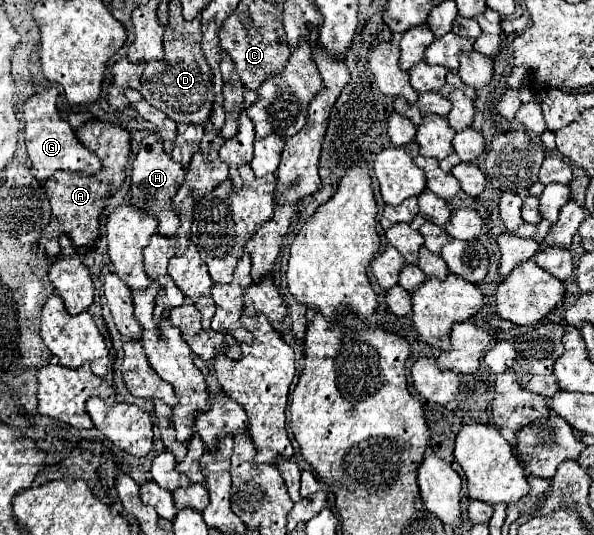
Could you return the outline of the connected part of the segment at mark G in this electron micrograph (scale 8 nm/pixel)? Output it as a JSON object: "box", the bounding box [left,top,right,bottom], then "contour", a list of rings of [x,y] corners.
{"box":[24,87,100,181],"contour":[[[54,87],[46,89],[40,95],[32,95],[24,103],[24,135],[26,135],[26,151],[32,161],[34,177],[38,181],[46,181],[52,177],[58,169],[64,171],[82,171],[86,175],[94,175],[100,171],[100,159],[94,151],[86,149],[78,139],[74,137],[74,129],[68,125],[68,121],[62,121],[56,109],[58,91]]]}

